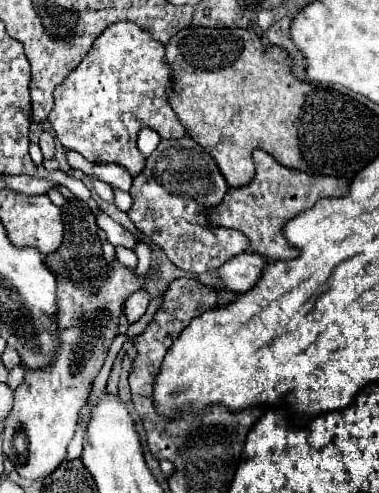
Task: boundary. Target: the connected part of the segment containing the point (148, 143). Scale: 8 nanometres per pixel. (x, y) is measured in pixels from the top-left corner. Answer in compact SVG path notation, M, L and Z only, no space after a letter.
M142 130L140 132L140 140L138 140L138 148L144 156L150 156L154 152L154 148L160 144L160 136L156 136L150 130Z

